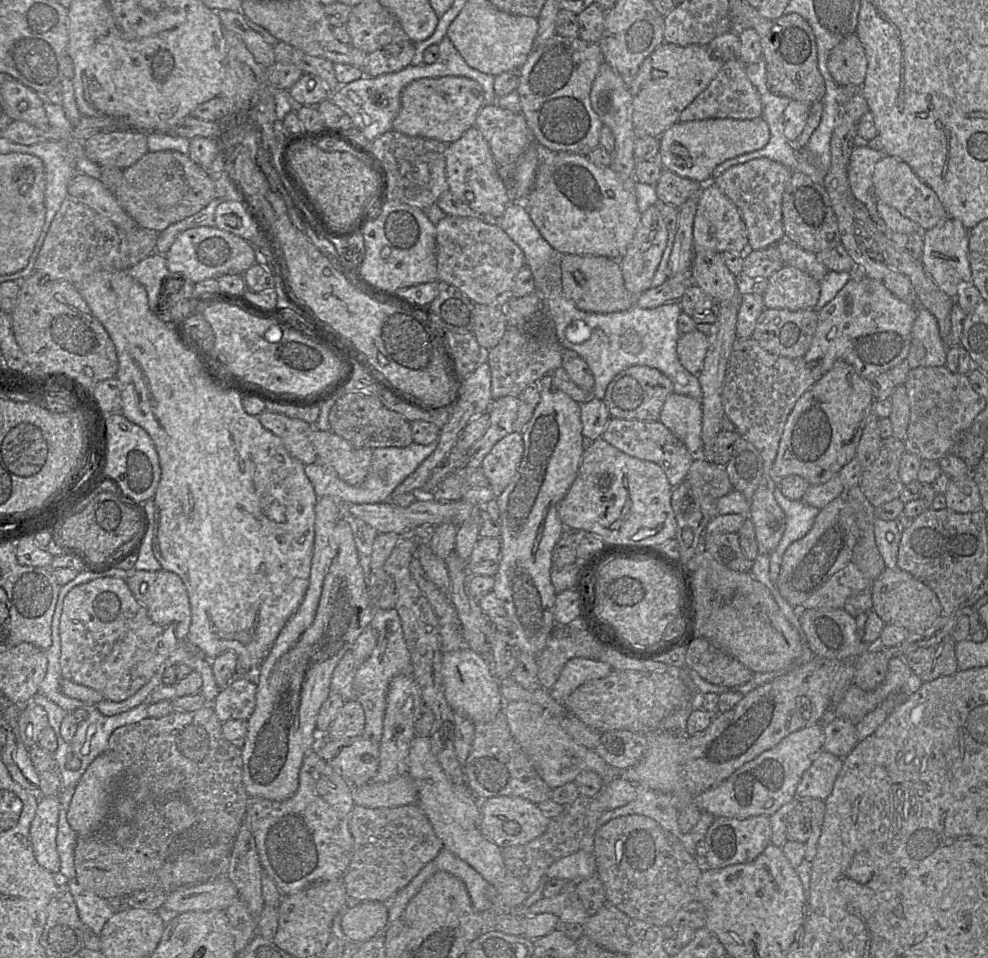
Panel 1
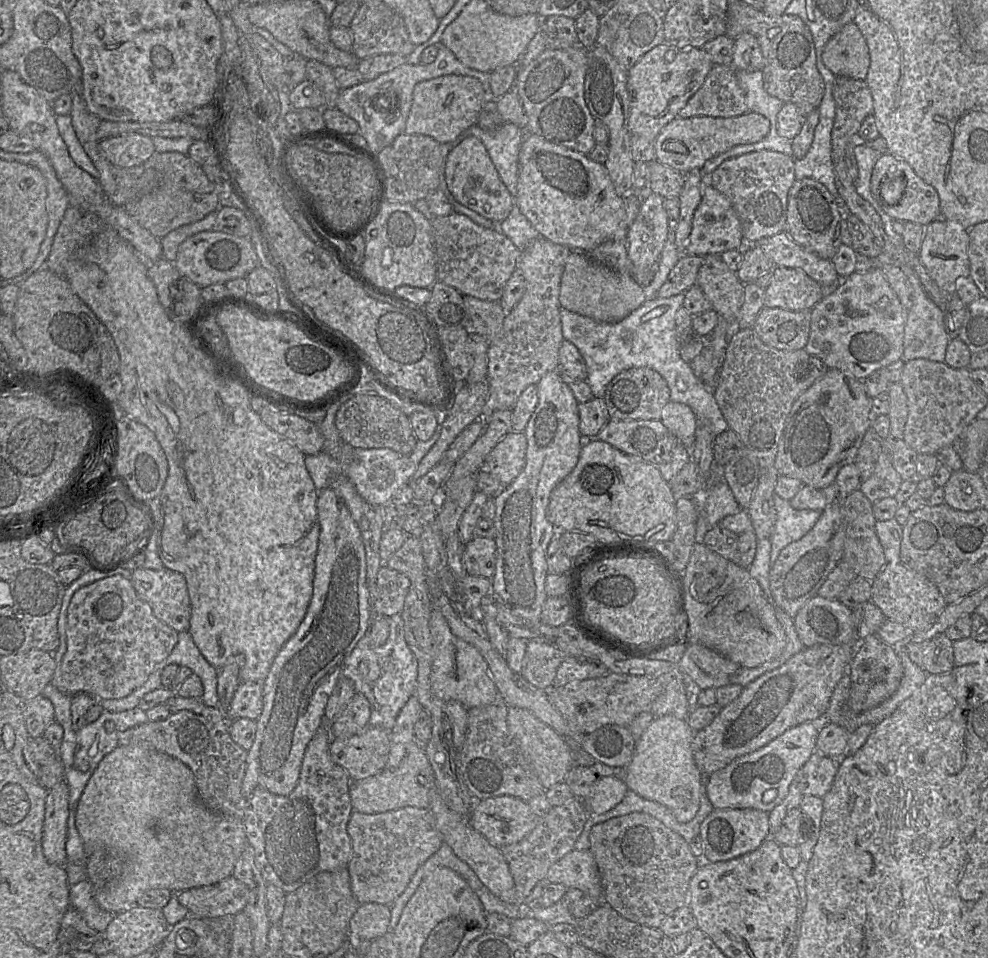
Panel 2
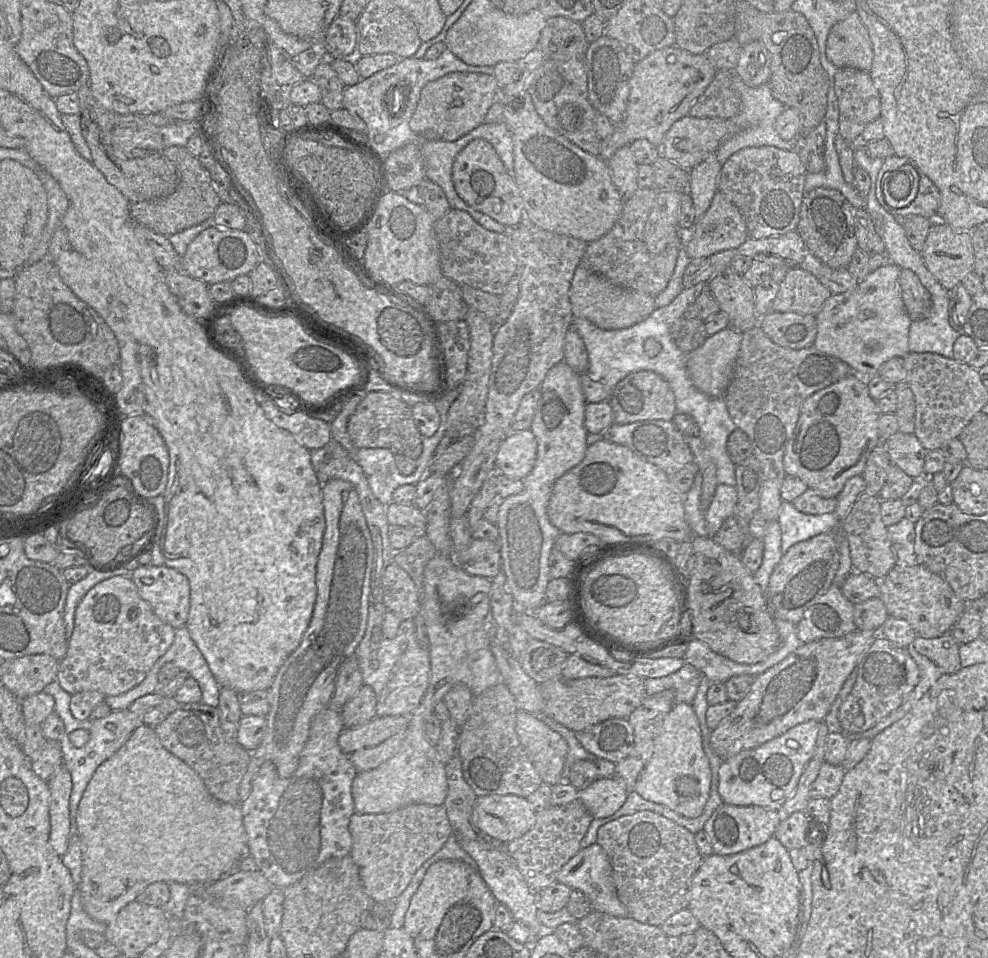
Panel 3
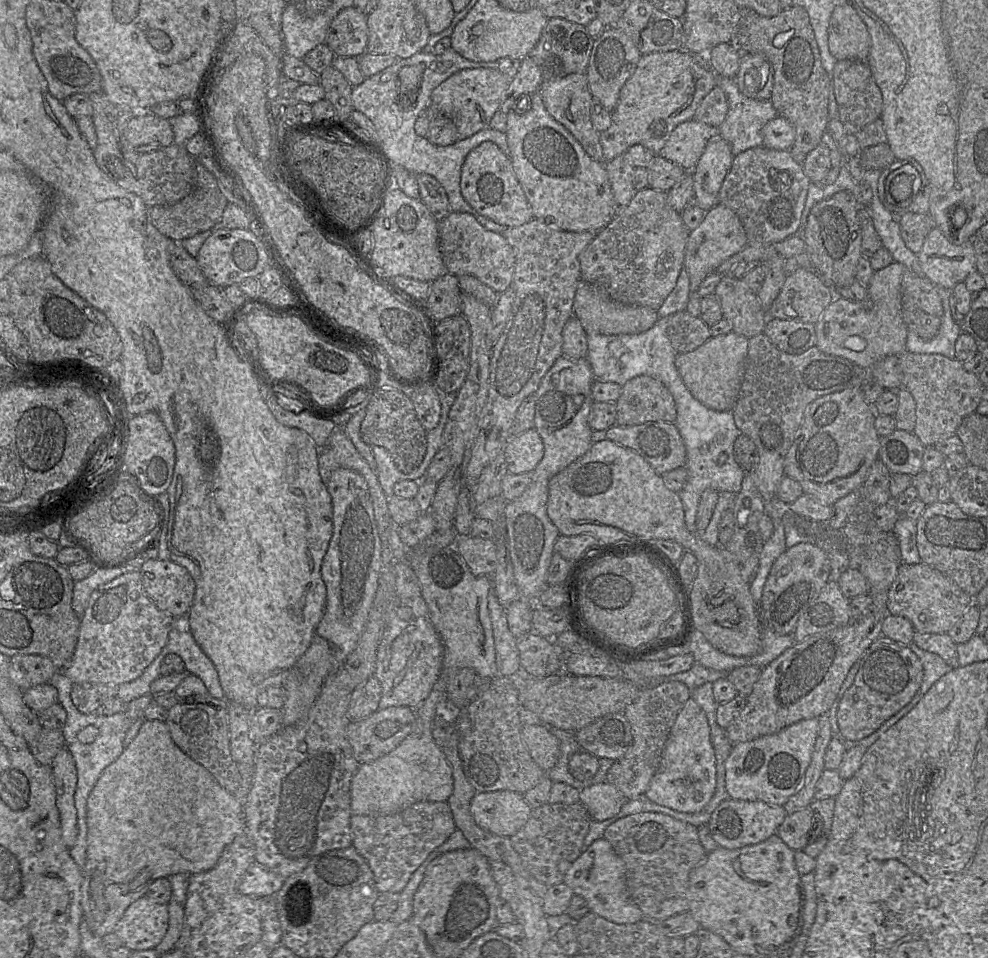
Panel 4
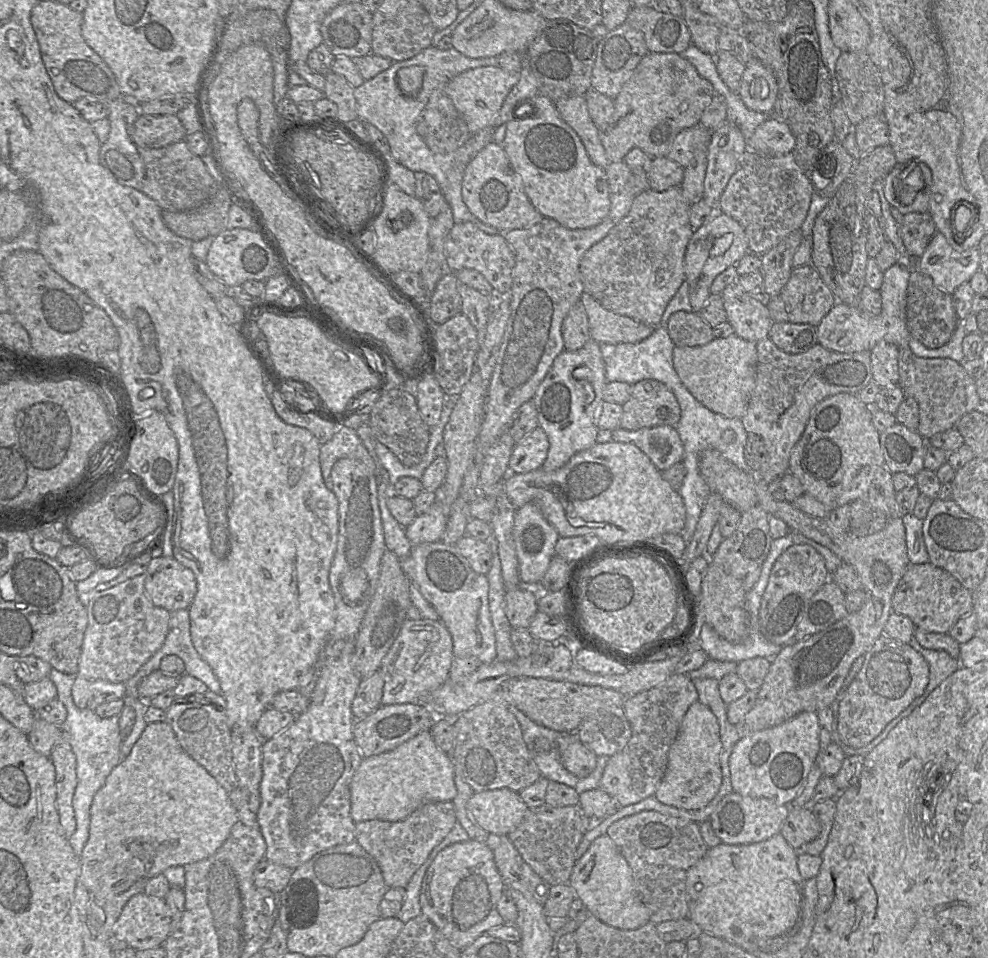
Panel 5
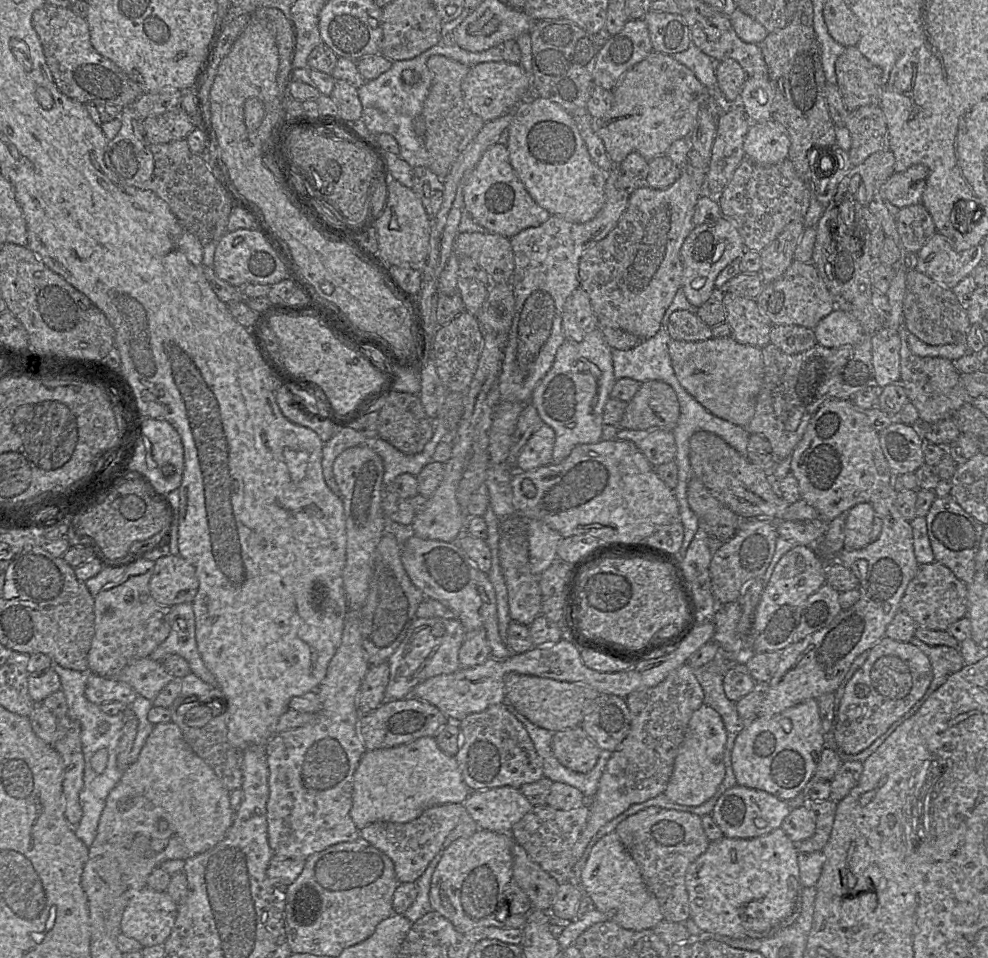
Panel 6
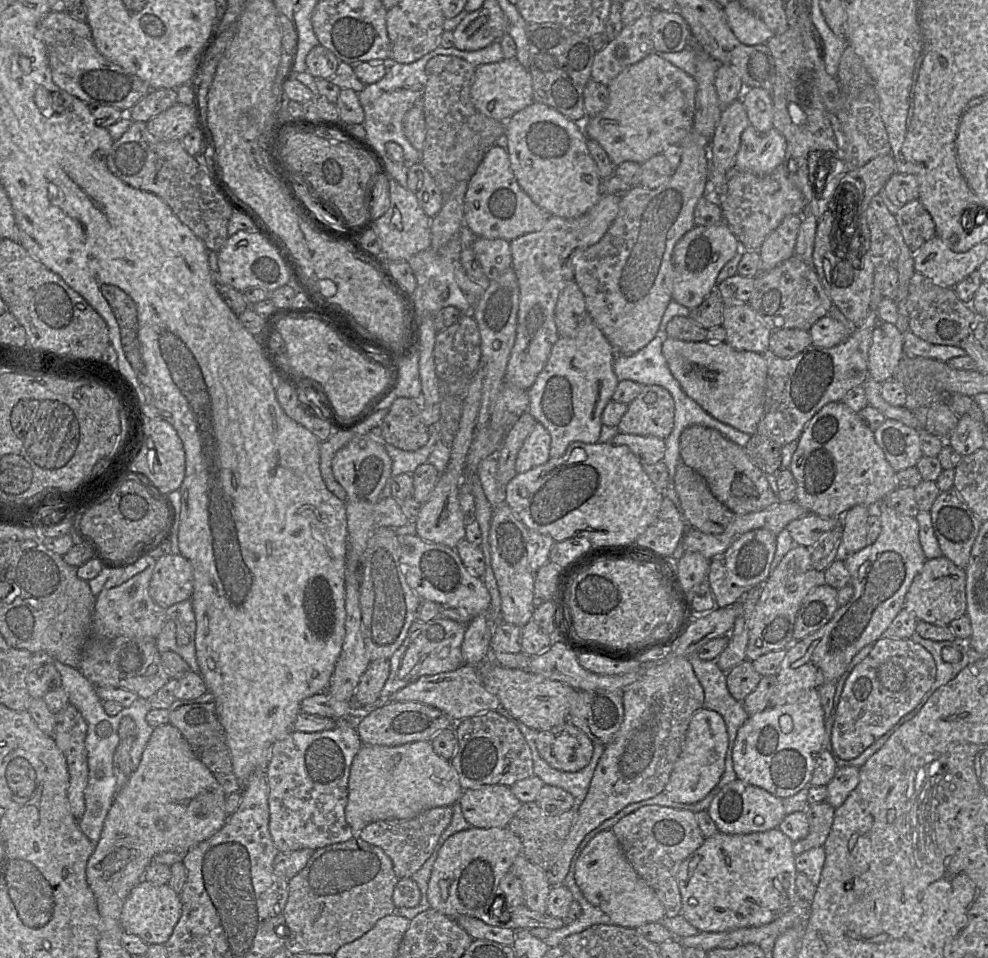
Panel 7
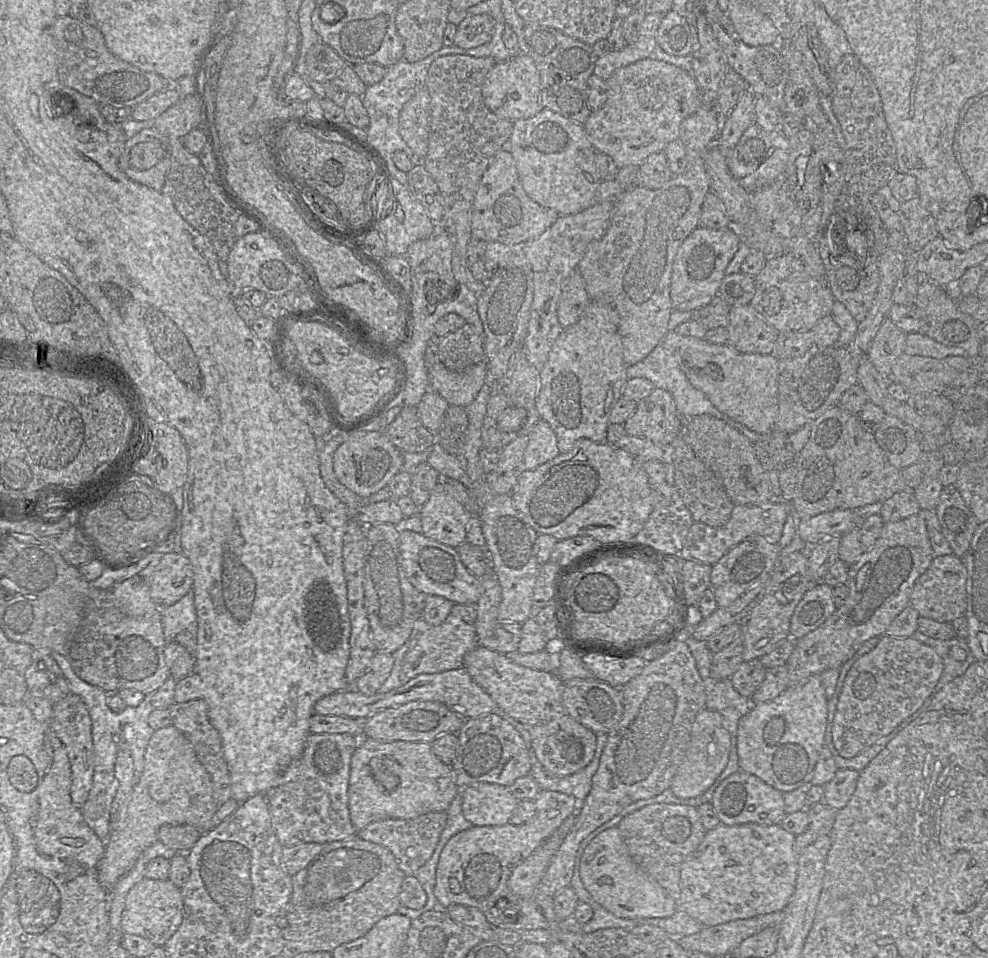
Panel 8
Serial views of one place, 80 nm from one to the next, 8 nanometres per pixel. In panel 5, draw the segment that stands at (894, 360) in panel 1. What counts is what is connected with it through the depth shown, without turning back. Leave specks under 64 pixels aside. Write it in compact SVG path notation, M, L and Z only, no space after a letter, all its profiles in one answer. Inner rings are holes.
M900 260L883 272L883 282L879 289L882 308L878 315L864 312L862 309L847 305L837 301L829 312L816 325L817 343L824 348L841 353L855 353L860 351L871 351L871 349L880 341L894 344L898 347L905 346L909 340L909 330L906 326L906 294L909 275L912 269L917 269L914 264L908 264L906 260Z

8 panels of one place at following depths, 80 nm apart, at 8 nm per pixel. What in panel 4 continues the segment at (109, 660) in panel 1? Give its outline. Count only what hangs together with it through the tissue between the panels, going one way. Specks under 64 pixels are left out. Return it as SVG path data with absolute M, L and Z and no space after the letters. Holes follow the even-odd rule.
M133 570L128 573L122 574L110 582L101 585L96 590L94 590L88 601L87 608L85 609L81 619L79 626L79 633L77 644L75 647L75 651L73 654L73 658L70 664L61 670L63 674L70 679L73 684L77 683L96 683L96 684L105 684L105 685L116 685L119 686L123 683L129 683L135 679L137 679L143 671L152 663L152 661L159 655L162 648L165 646L168 640L168 634L172 627L173 617L168 613L165 613L159 610L154 603L147 597L143 590L142 582L141 582L141 574L139 570Z

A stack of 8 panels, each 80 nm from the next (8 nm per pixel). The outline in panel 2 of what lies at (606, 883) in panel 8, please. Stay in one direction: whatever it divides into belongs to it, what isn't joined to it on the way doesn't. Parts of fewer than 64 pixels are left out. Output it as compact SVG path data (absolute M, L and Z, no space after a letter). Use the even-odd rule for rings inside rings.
M572 850L553 864L546 876L551 884L562 884L568 889L578 889L587 894L595 903L604 903L601 878L591 851Z

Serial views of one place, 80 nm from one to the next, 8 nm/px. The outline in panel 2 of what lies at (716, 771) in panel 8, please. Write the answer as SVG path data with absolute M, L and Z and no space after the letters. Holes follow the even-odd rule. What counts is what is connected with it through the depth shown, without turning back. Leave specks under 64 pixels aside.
M673 715L656 717L637 741L632 761L623 775L630 791L664 805L680 823L694 819L701 797L706 795L705 776L699 771L692 750L694 734L687 719Z

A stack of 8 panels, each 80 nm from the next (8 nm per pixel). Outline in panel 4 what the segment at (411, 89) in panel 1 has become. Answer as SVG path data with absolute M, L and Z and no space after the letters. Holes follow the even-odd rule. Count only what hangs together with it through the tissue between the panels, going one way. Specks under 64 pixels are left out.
M464 69L454 73L433 90L429 107L415 122L416 134L425 138L431 118L438 114L443 114L454 122L459 140L489 127L493 115L500 109L511 80L497 69Z

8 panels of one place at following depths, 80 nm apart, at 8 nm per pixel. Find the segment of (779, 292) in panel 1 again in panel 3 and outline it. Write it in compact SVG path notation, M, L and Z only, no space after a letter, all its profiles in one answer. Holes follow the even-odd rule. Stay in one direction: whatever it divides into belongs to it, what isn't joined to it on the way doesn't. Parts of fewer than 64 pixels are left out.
M791 268L779 283L771 311L815 316L831 295L811 273Z

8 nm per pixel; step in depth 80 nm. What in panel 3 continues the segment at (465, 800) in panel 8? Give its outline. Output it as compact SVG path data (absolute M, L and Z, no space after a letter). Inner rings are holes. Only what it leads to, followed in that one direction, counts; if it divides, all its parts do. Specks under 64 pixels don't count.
M517 795L480 796L473 805L475 827L504 845L528 832L535 820L535 813L526 798Z

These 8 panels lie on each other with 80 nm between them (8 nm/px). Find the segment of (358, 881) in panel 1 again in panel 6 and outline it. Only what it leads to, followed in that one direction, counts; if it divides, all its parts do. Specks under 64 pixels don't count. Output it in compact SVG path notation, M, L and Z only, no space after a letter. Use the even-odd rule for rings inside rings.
M448 803L431 806L417 818L406 823L375 822L359 830L359 837L386 854L394 864L400 883L414 883L441 848L445 838L467 812L463 804Z

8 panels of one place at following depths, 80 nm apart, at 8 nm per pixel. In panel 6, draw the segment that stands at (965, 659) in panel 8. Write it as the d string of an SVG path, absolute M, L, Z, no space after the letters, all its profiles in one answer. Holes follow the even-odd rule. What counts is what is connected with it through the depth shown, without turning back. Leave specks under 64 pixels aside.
M916 636L910 642L929 658L933 670L933 680L924 696L914 705L916 706L943 685L949 676L961 670L965 666L965 662L959 648L930 646Z

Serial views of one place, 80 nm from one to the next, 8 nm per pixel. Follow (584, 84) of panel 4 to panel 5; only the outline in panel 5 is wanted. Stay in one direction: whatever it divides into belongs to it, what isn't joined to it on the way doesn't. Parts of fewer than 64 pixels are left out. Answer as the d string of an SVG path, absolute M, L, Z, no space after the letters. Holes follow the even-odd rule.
M573 96L555 102L560 117L580 137L590 160L605 169L609 164L599 139L599 130L592 121L585 96Z

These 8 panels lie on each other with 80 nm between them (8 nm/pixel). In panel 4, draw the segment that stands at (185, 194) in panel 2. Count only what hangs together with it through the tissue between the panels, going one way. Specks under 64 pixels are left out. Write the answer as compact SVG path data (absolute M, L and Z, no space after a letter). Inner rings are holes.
M196 161L195 186L192 191L175 204L148 207L148 219L162 235L174 241L182 241L218 227L227 204L215 177Z

